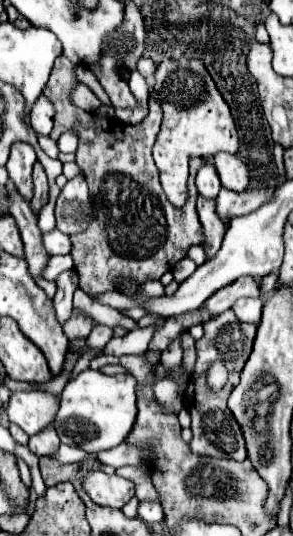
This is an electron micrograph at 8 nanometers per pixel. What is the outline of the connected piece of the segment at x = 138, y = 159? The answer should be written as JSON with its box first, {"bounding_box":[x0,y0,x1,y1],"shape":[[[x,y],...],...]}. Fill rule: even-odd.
{"bounding_box":[43,56,205,298],"shape":[[[59,56],[43,88],[43,96],[57,110],[49,136],[57,141],[64,130],[77,130],[79,136],[77,166],[89,184],[95,212],[87,230],[71,236],[71,256],[79,276],[79,288],[91,298],[97,298],[105,292],[117,290],[115,278],[129,278],[137,284],[159,280],[177,262],[177,256],[173,260],[173,254],[185,256],[191,244],[203,242],[196,210],[198,191],[195,174],[205,164],[205,158],[189,160],[189,202],[183,208],[169,206],[151,156],[151,148],[161,128],[161,106],[157,106],[157,102],[151,98],[149,114],[135,126],[99,118],[91,112],[75,108],[69,100],[69,92],[77,84],[73,66],[75,64],[71,64],[67,58]]]}

